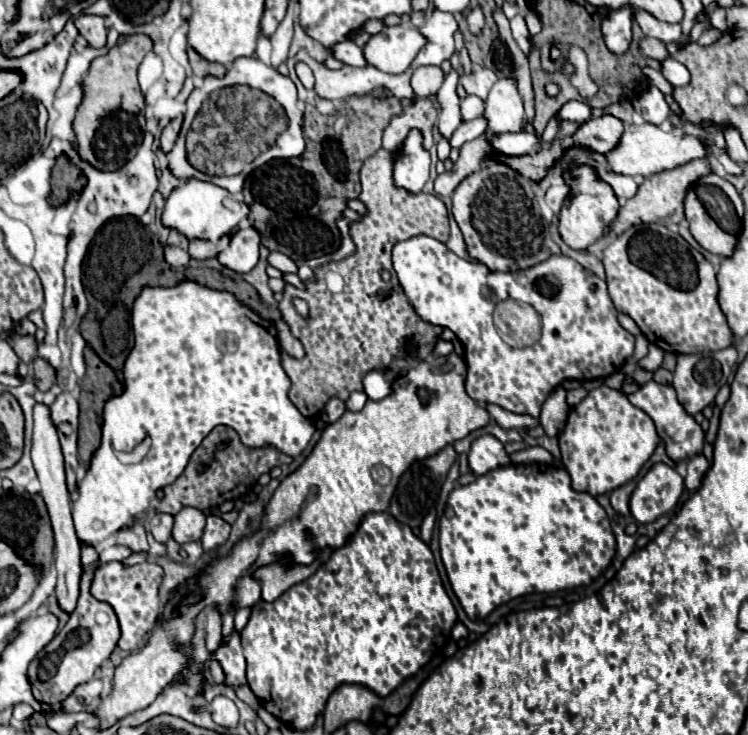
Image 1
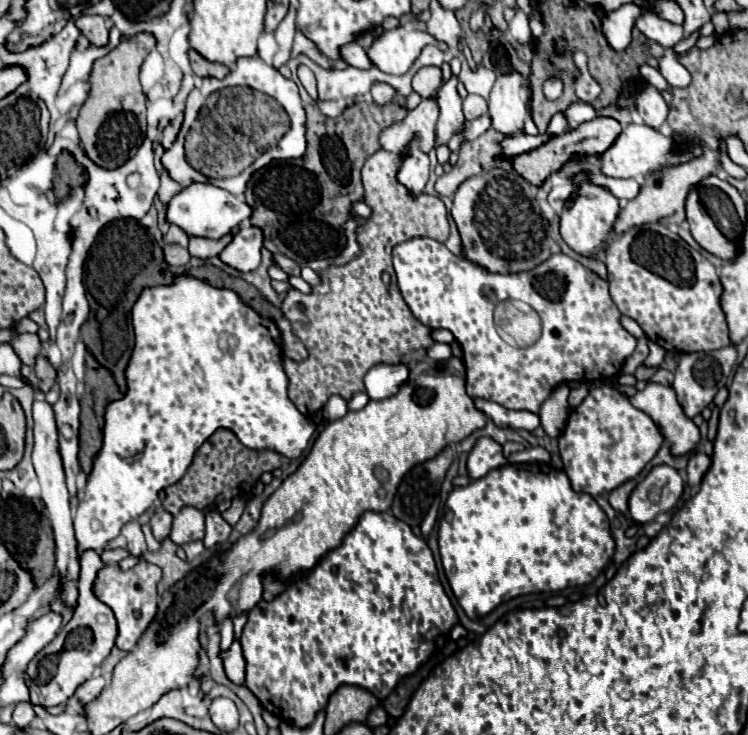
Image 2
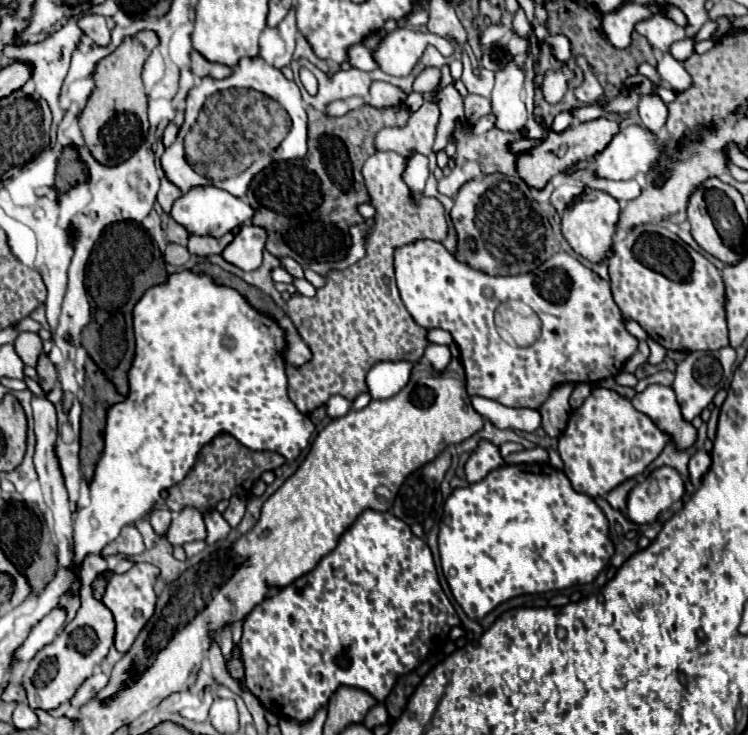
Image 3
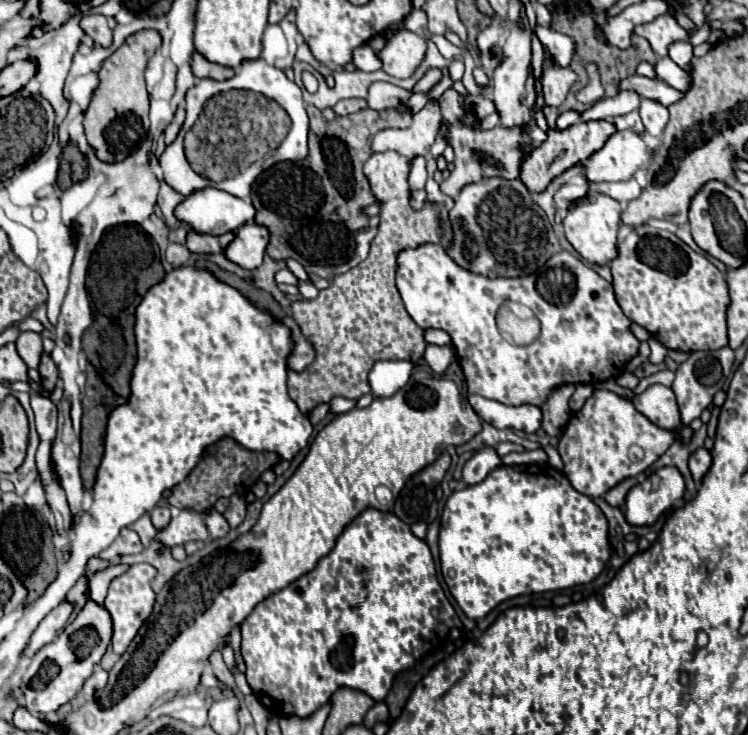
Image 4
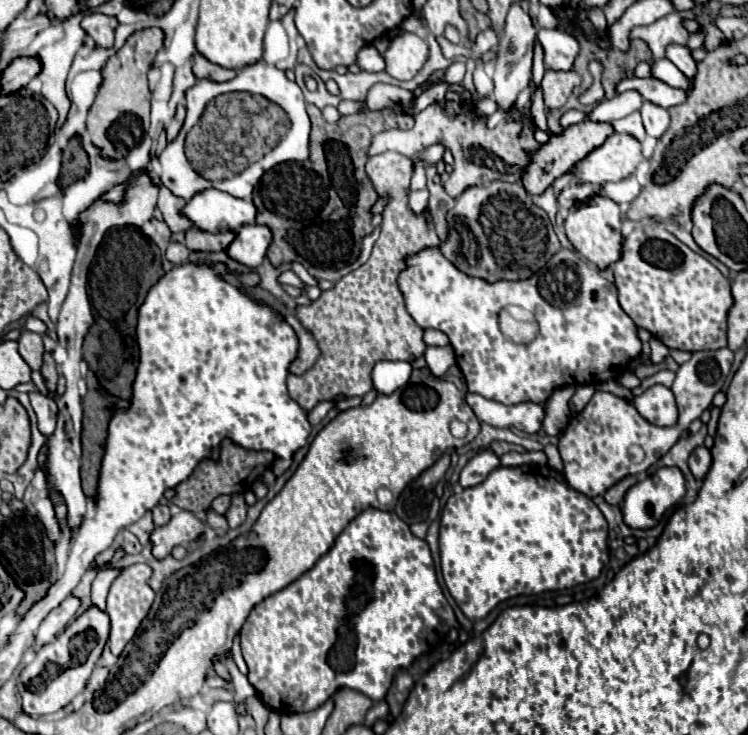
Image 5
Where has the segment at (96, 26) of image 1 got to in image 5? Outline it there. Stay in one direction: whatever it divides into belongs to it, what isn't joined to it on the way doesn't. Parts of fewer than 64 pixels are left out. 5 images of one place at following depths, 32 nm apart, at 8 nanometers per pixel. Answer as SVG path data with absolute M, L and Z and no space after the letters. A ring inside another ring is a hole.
M88 14L82 20L82 28L96 40L102 48L114 46L114 28L110 26L110 18L106 14Z

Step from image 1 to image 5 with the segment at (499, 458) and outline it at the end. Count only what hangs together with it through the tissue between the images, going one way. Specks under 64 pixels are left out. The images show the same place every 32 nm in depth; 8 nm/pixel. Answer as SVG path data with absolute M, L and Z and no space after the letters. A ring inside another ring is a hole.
M484 450L480 454L476 454L460 472L460 486L462 488L470 488L476 486L480 482L484 482L484 478L496 470L500 466L498 456L494 456L490 450Z

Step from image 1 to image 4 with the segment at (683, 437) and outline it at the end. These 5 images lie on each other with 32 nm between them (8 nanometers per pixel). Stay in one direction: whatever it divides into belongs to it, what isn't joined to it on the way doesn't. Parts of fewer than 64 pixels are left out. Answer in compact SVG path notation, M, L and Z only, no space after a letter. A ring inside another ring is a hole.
M654 384L646 388L642 394L634 396L632 404L640 414L644 414L652 424L660 428L676 430L680 426L680 412L676 406L676 398L668 386Z

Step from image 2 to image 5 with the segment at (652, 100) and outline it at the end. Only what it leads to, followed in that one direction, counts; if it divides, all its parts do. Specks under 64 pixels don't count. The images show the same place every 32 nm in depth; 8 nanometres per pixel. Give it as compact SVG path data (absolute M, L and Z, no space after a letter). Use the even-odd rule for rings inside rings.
M644 102L642 108L640 108L640 114L642 114L642 122L644 122L644 128L646 128L648 136L660 138L668 130L670 116L664 108L660 108L652 102Z

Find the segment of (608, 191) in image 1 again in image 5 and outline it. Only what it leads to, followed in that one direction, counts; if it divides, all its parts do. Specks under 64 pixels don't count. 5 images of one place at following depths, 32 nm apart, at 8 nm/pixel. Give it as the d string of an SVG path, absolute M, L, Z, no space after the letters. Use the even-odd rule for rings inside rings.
M596 196L592 200L576 206L574 210L570 210L564 226L566 226L568 240L574 244L574 248L584 258L588 258L592 264L596 264L600 270L606 270L616 260L620 260L622 240L624 240L622 238L622 216L620 216L620 206L616 202L612 202L610 198Z

